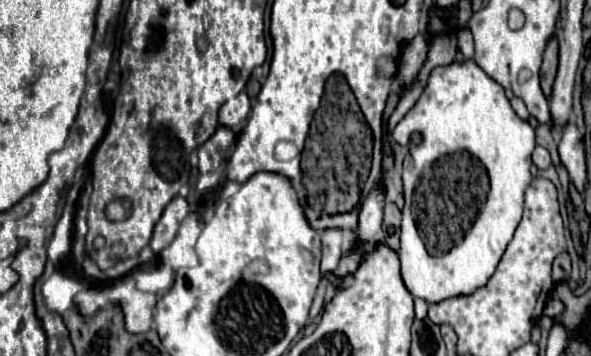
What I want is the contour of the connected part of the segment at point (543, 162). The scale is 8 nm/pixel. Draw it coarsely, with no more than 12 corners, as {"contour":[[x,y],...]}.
{"contour":[[536,146],[532,162],[538,168],[550,166],[550,154],[546,148]]}

